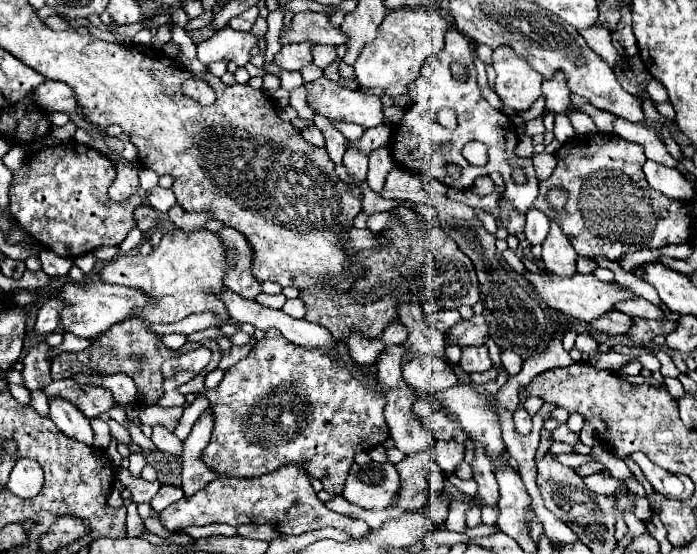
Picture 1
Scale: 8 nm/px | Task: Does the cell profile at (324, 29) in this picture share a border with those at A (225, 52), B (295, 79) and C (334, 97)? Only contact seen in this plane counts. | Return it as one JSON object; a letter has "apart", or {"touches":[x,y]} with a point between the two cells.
{"A":"apart","B":"apart","C":"apart"}

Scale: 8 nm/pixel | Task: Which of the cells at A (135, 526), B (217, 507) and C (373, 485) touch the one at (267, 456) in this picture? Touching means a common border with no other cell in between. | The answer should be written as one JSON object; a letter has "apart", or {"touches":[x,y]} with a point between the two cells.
{"A":"apart","B":{"touches":[270,471]},"C":{"touches":[345,478]}}

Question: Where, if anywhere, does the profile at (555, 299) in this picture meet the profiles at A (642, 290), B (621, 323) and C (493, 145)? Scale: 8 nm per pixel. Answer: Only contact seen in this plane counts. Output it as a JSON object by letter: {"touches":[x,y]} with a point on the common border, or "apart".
{"A":{"touches":[623,288]},"B":{"touches":[602,315]},"C":"apart"}

